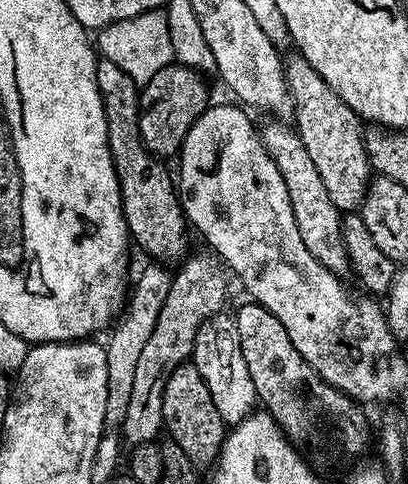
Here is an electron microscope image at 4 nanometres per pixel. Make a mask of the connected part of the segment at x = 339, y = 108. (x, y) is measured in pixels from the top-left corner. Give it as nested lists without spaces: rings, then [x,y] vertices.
[[[294,55],[291,61],[287,60],[284,68],[290,94],[294,96],[293,124],[316,166],[328,196],[339,211],[357,210],[366,200],[366,188],[372,180],[363,122],[301,55]]]

